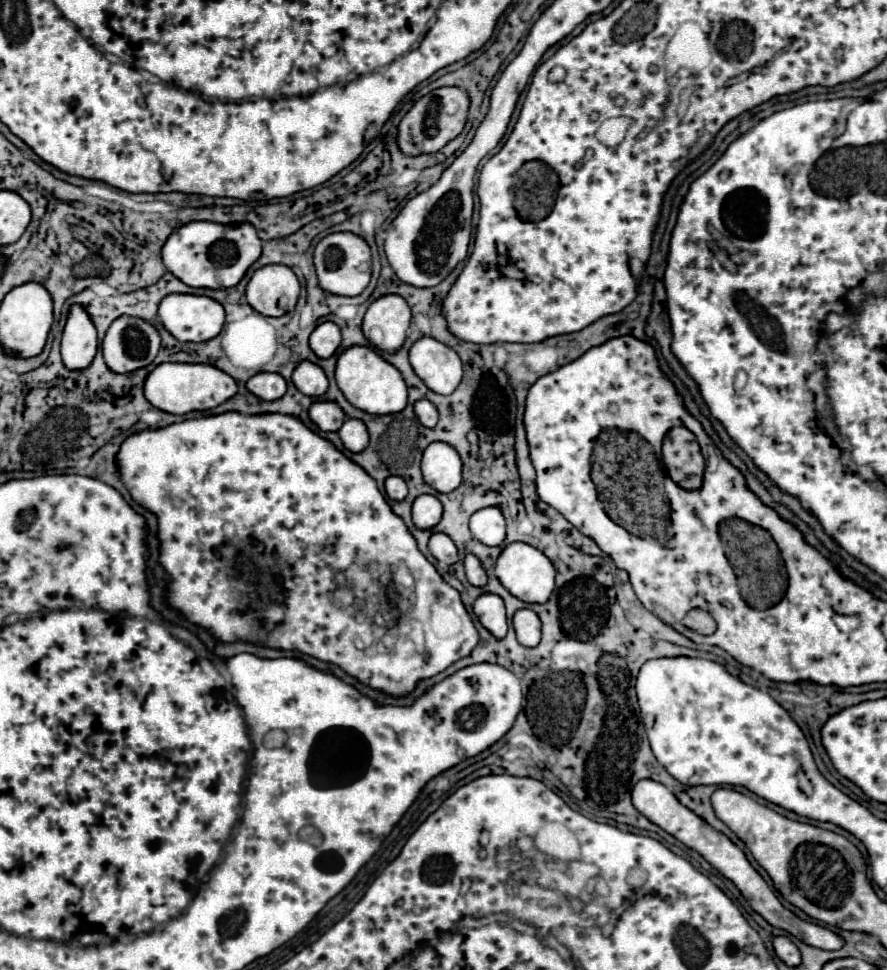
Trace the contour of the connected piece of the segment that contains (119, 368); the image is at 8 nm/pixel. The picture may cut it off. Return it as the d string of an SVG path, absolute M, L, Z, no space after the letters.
M120 316L102 340L106 366L116 374L130 374L154 362L160 348L158 330L140 318Z

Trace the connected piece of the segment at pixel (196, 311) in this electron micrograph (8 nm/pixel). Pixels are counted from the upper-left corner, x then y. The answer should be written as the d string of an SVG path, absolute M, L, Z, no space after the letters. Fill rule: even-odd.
M168 294L158 308L164 328L180 342L206 342L220 334L224 308L206 296Z

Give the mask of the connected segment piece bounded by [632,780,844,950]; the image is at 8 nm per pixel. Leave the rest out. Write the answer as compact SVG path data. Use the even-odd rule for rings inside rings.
M640 780L632 788L632 804L650 822L654 822L656 826L660 826L668 834L672 834L676 840L680 840L688 848L692 848L698 854L702 854L722 876L726 876L728 880L732 880L736 884L736 888L742 892L742 896L748 900L748 904L752 906L752 910L758 912L768 924L772 924L776 928L782 928L782 930L790 932L794 938L798 938L800 942L810 944L810 946L816 946L816 948L822 948L822 950L840 950L844 946L844 940L838 934L834 934L832 930L828 930L828 928L824 928L820 924L814 924L814 922L804 922L796 914L792 914L788 908L784 908L780 904L780 900L774 896L774 892L768 888L768 884L764 882L764 878L746 860L744 852L734 842L730 842L728 836L720 834L718 830L712 830L712 826L708 826L700 816L692 814L692 810L688 810L686 806L682 806L676 800L676 796L664 784L654 782L654 780Z

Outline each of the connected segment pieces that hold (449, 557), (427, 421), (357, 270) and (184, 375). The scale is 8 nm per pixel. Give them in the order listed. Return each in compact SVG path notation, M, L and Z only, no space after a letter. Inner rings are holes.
M432 534L430 542L428 542L428 550L438 562L444 562L448 566L458 562L458 550L456 550L452 538L448 538L446 534Z
M418 400L414 404L414 412L416 412L416 418L426 428L434 428L436 426L436 422L438 422L438 410L436 410L436 406L430 400Z
M336 232L322 238L314 250L314 268L318 276L318 286L328 294L338 296L358 296L370 282L372 262L368 244L352 232Z
M160 364L156 366L144 382L146 400L164 412L170 414L188 414L212 410L236 394L236 382L226 372L208 366L208 364Z

